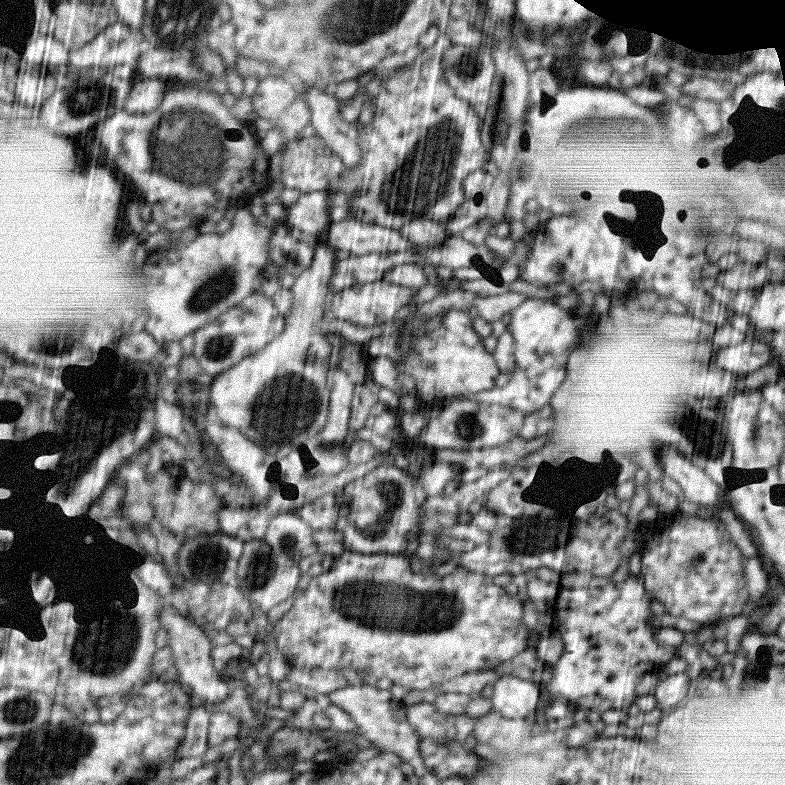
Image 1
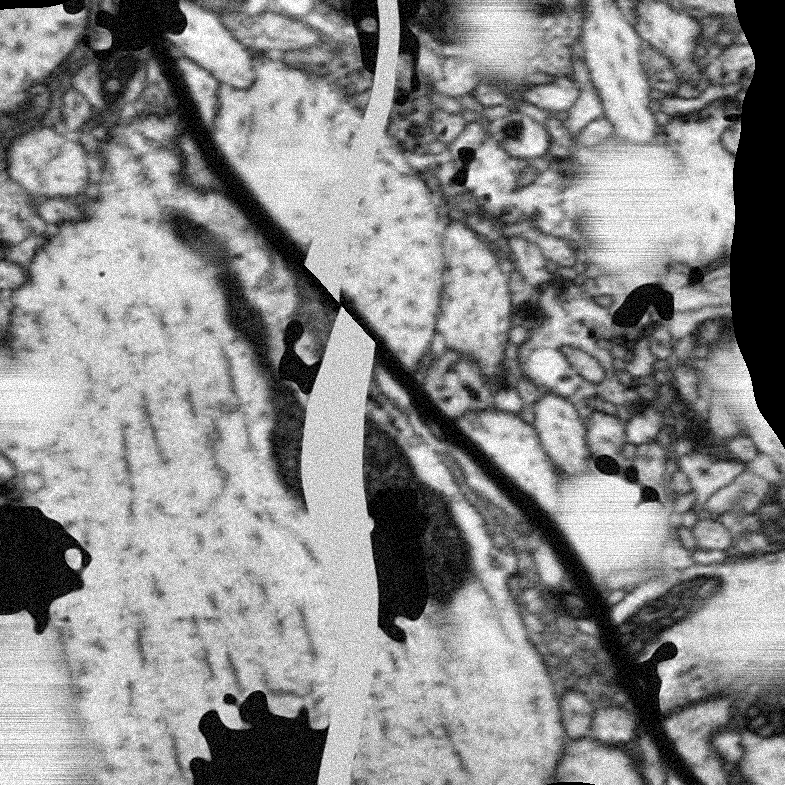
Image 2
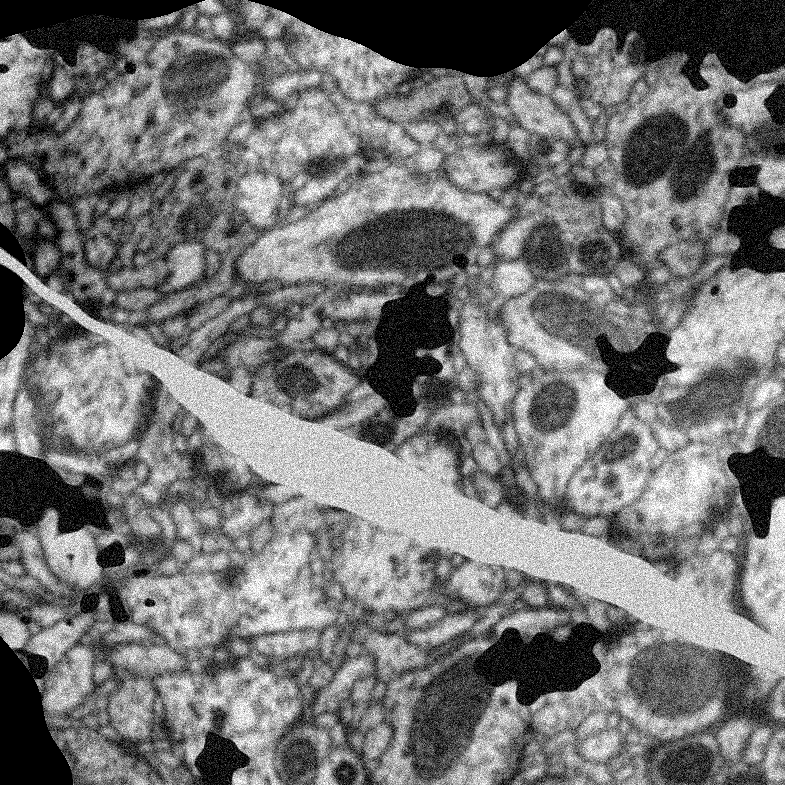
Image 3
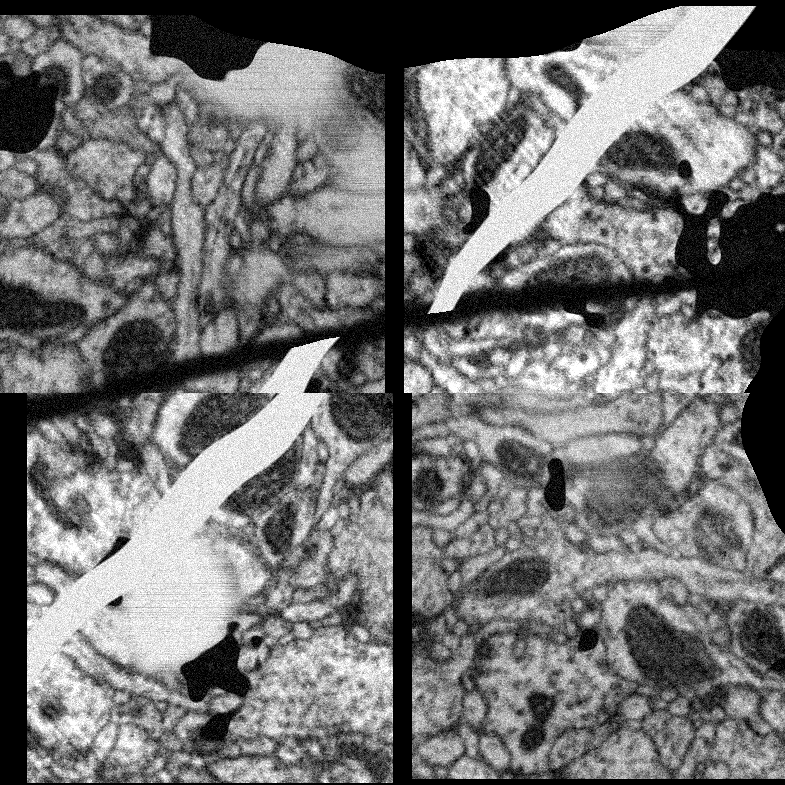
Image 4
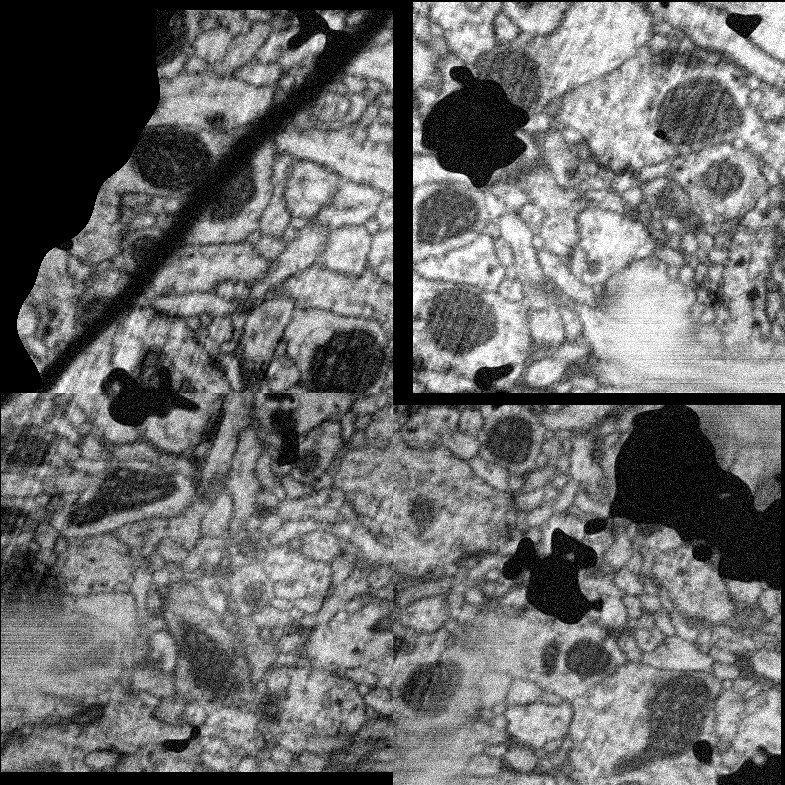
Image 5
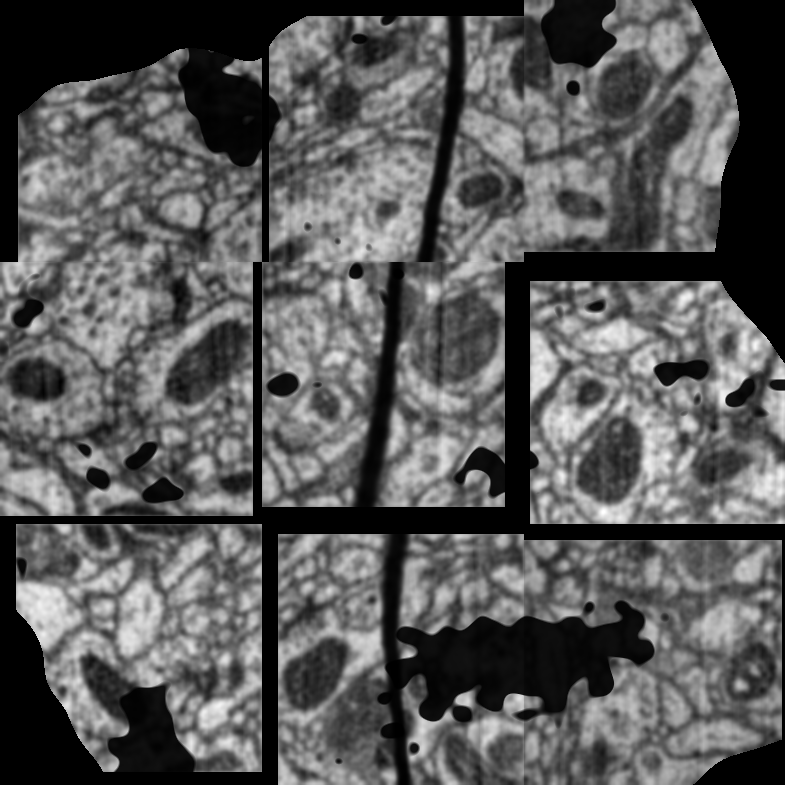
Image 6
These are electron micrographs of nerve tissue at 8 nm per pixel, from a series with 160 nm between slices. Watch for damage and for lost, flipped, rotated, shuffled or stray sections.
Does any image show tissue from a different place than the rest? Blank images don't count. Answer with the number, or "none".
2

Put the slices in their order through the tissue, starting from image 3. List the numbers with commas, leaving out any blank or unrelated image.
3, 1, 6, 4, 5

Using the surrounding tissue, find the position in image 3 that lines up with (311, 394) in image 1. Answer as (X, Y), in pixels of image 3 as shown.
(530, 425)

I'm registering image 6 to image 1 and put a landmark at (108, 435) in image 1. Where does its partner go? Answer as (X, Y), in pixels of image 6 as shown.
(620, 240)

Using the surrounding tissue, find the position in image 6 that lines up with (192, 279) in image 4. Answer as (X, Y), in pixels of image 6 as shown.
(585, 562)

